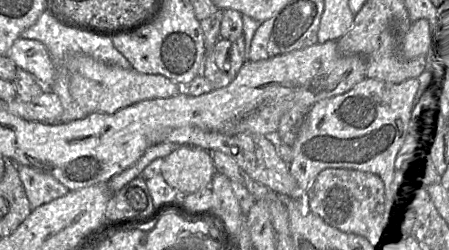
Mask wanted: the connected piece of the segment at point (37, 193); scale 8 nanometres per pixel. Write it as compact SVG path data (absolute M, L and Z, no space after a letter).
M19 165L18 174L32 210L69 192L56 178L41 170Z

